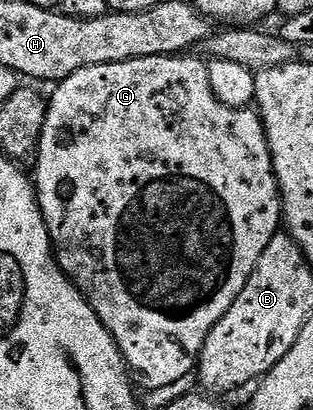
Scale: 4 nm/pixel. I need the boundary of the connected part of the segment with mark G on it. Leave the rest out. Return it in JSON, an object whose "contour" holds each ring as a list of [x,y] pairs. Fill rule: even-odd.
{"contour":[[[152,56],[140,60],[124,60],[120,64],[96,64],[92,68],[80,68],[80,72],[72,72],[72,76],[68,76],[63,82],[57,83],[53,87],[54,95],[49,95],[44,132],[40,136],[38,164],[32,170],[32,181],[36,187],[38,207],[44,216],[44,224],[50,233],[50,244],[54,247],[54,257],[58,259],[58,267],[66,273],[66,277],[73,282],[75,288],[85,296],[92,312],[96,312],[96,316],[104,324],[104,328],[108,328],[112,340],[116,340],[116,344],[120,348],[122,358],[131,375],[143,391],[168,388],[168,384],[176,384],[176,380],[184,380],[184,376],[195,373],[198,357],[204,348],[204,340],[208,336],[208,332],[212,332],[212,328],[216,328],[220,316],[224,316],[224,312],[228,312],[228,308],[232,308],[236,296],[240,296],[244,284],[248,284],[248,276],[252,276],[252,272],[256,268],[256,260],[260,260],[264,248],[268,248],[268,240],[272,240],[272,236],[279,233],[280,227],[283,225],[282,197],[278,191],[278,181],[274,175],[274,165],[264,132],[262,115],[254,108],[241,110],[240,108],[228,108],[228,104],[220,104],[220,100],[216,100],[216,96],[212,92],[212,83],[208,80],[207,63],[201,57],[198,57],[199,59],[190,57],[194,56]]]}

